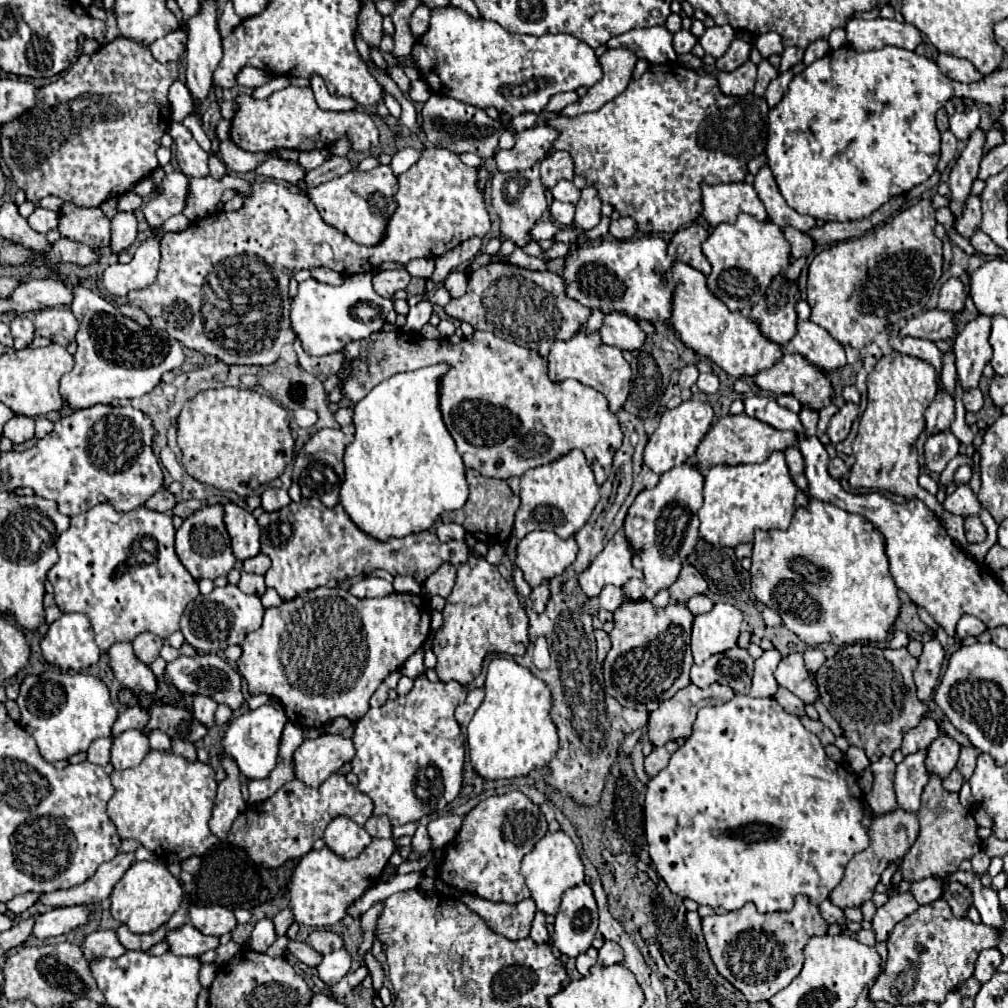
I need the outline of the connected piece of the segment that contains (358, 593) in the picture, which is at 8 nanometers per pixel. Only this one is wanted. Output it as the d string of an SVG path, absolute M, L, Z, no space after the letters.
M364 578L364 580L358 580L356 584L352 584L350 592L356 598L380 598L380 596L392 594L394 588L390 582L386 582L382 578Z

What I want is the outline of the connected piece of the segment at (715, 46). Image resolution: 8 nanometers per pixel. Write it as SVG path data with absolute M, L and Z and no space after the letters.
M730 24L712 26L712 28L706 28L706 32L700 36L700 44L706 54L720 58L726 52L726 48L730 46L730 42L734 40L734 36L736 36L736 32L730 28Z

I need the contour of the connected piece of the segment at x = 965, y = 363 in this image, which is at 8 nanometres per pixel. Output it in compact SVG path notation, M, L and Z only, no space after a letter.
M978 314L974 320L966 324L966 328L954 340L956 354L956 370L958 380L964 390L978 386L982 378L984 366L992 358L992 346L988 342L992 328L992 318L986 314Z

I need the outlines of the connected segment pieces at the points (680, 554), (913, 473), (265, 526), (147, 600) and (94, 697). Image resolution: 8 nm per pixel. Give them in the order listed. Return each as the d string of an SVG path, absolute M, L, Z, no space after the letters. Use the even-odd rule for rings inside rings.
M690 460L678 468L672 468L660 476L660 482L654 490L642 490L634 504L628 510L624 532L634 548L642 548L638 556L634 556L634 566L644 572L642 582L626 582L622 588L626 596L632 600L652 598L658 590L668 588L680 572L682 560L694 550L698 540L698 510L702 506L702 488L704 474L698 470L696 462Z
M892 350L884 354L874 370L868 376L868 406L860 418L858 436L854 440L854 466L850 468L848 484L852 488L868 488L868 490L882 490L892 492L904 498L920 498L924 504L938 516L940 524L946 528L948 536L960 546L968 546L964 536L964 518L956 514L948 514L942 504L938 504L936 496L928 494L918 484L920 464L916 452L916 440L920 432L926 428L924 412L934 400L938 392L938 374L926 360L918 360L914 356L902 356L900 352Z
M302 498L300 502L290 502L290 506L280 508L276 512L264 512L258 518L260 530L262 530L262 552L270 556L272 566L266 572L266 586L274 588L282 600L294 600L298 594L304 594L308 590L314 590L318 586L328 586L330 582L344 582L348 578L360 576L368 570L382 568L390 572L392 576L396 574L408 574L416 578L420 584L436 572L444 562L452 562L454 566L462 564L468 560L470 548L464 542L440 542L436 534L432 532L418 532L410 534L406 538L388 538L386 542L362 532L350 516L344 512L340 504L334 508L326 508L318 498Z
M96 504L88 512L74 516L70 528L58 536L56 548L60 560L48 572L48 580L54 586L56 604L62 612L88 614L96 632L96 644L102 652L106 652L114 642L130 642L134 636L148 630L160 638L166 638L178 630L186 604L200 594L196 580L176 556L174 532L170 512L154 512L144 506L130 512L116 512L110 504ZM140 542L148 542L146 562L140 562L140 554L144 550Z
M46 670L38 676L26 676L22 686L20 686L20 696L18 696L18 706L22 720L20 724L32 738L36 740L40 754L44 760L54 762L54 760L68 760L70 756L88 750L88 746L98 740L98 738L110 738L112 736L112 726L118 720L118 710L110 700L108 686L88 674L88 672L62 672L62 670Z

